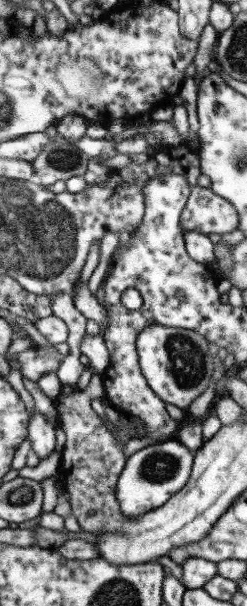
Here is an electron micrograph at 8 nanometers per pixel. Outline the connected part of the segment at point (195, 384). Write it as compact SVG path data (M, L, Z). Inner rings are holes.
M155 324L138 334L136 350L141 374L157 397L187 411L193 400L205 393L213 376L213 356L207 342L194 330Z

